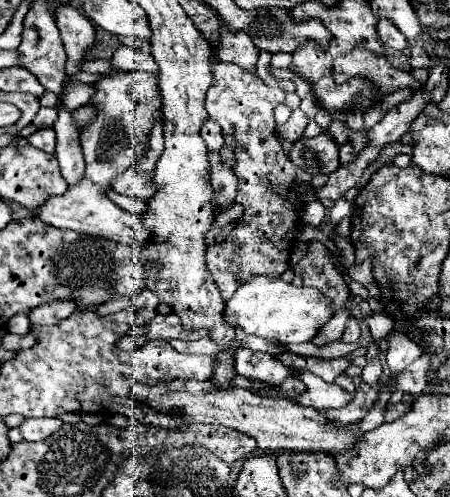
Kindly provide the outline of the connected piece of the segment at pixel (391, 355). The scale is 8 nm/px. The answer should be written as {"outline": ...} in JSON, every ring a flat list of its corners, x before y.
{"outline":[[391,331,387,335,387,363,391,373,401,373,419,357,421,347,415,341,411,341,403,331]]}

